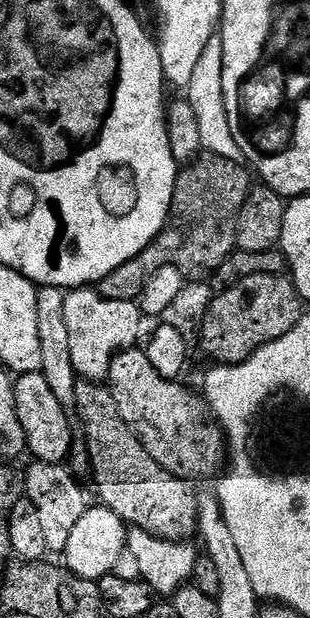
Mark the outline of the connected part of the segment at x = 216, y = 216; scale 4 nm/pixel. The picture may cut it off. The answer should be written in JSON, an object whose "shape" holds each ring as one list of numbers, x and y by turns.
{"shape":[[203,152,189,162,178,174,170,218,161,235,140,255,128,259,124,267,116,267,112,275,99,281,97,290,108,299,137,302,160,267,176,267,187,279,213,275,220,263,236,251,240,211,252,188,249,172,242,161,224,159,215,153]]}

